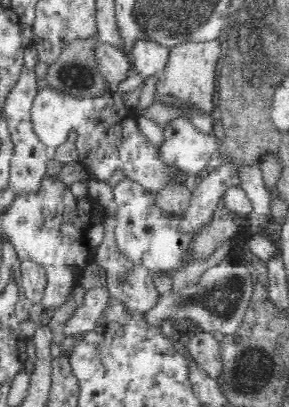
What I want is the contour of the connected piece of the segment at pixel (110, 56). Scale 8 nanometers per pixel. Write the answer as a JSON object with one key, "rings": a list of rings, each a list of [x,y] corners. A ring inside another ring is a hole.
{"rings":[[[98,41],[93,49],[93,56],[95,56],[95,65],[101,72],[106,83],[114,84],[122,80],[126,75],[126,71],[131,67],[129,62],[118,47],[114,47],[109,43]]]}

